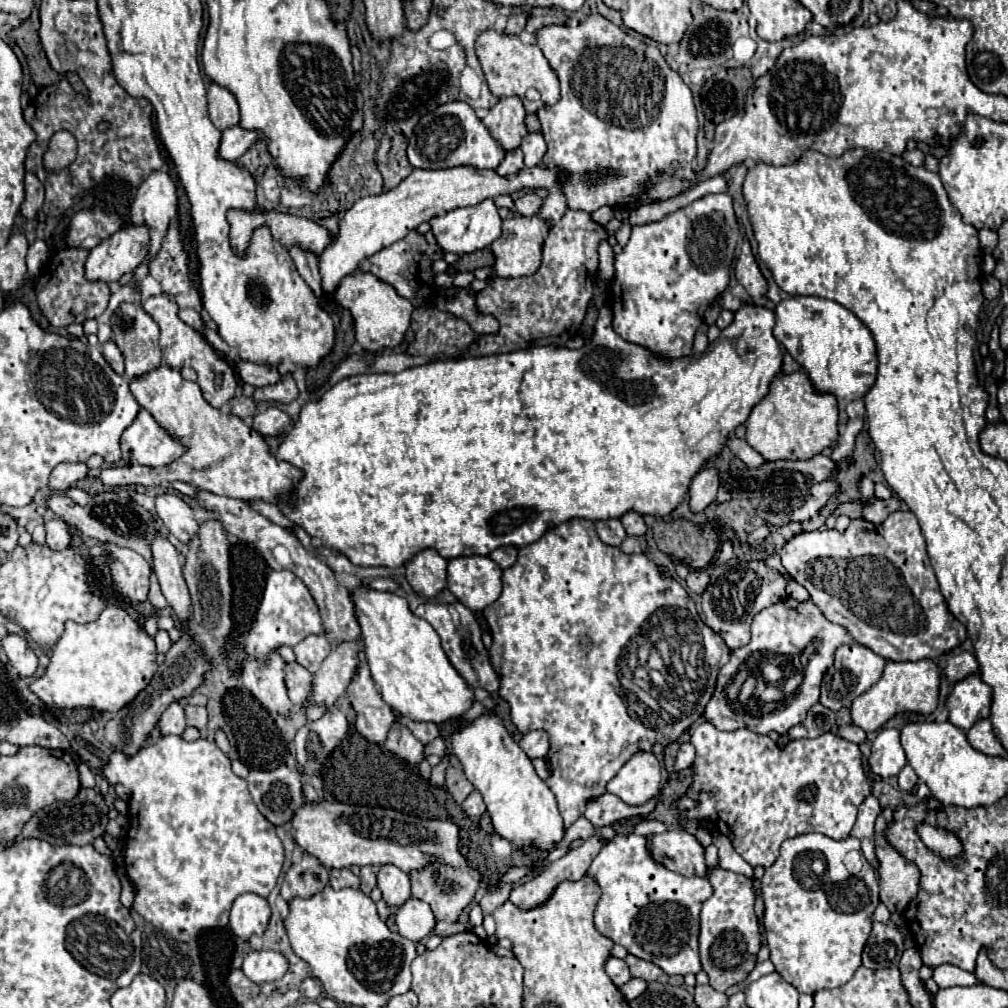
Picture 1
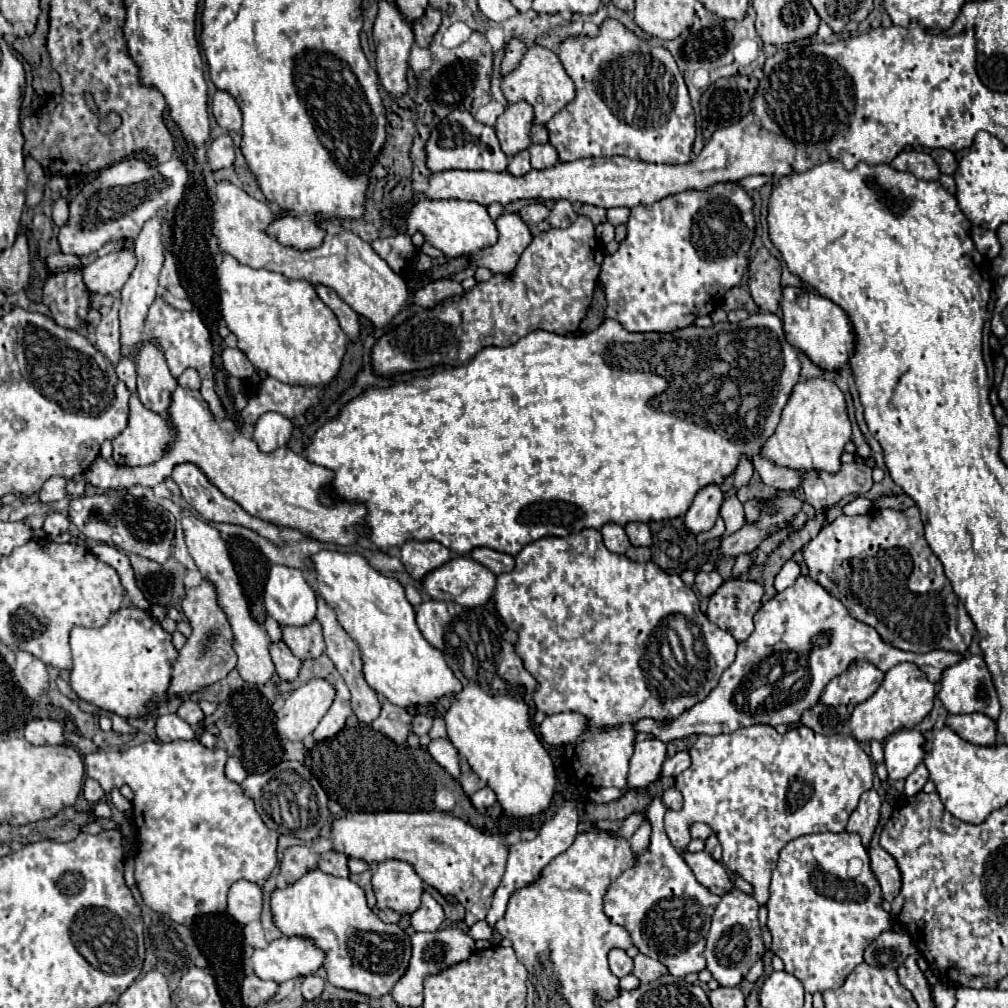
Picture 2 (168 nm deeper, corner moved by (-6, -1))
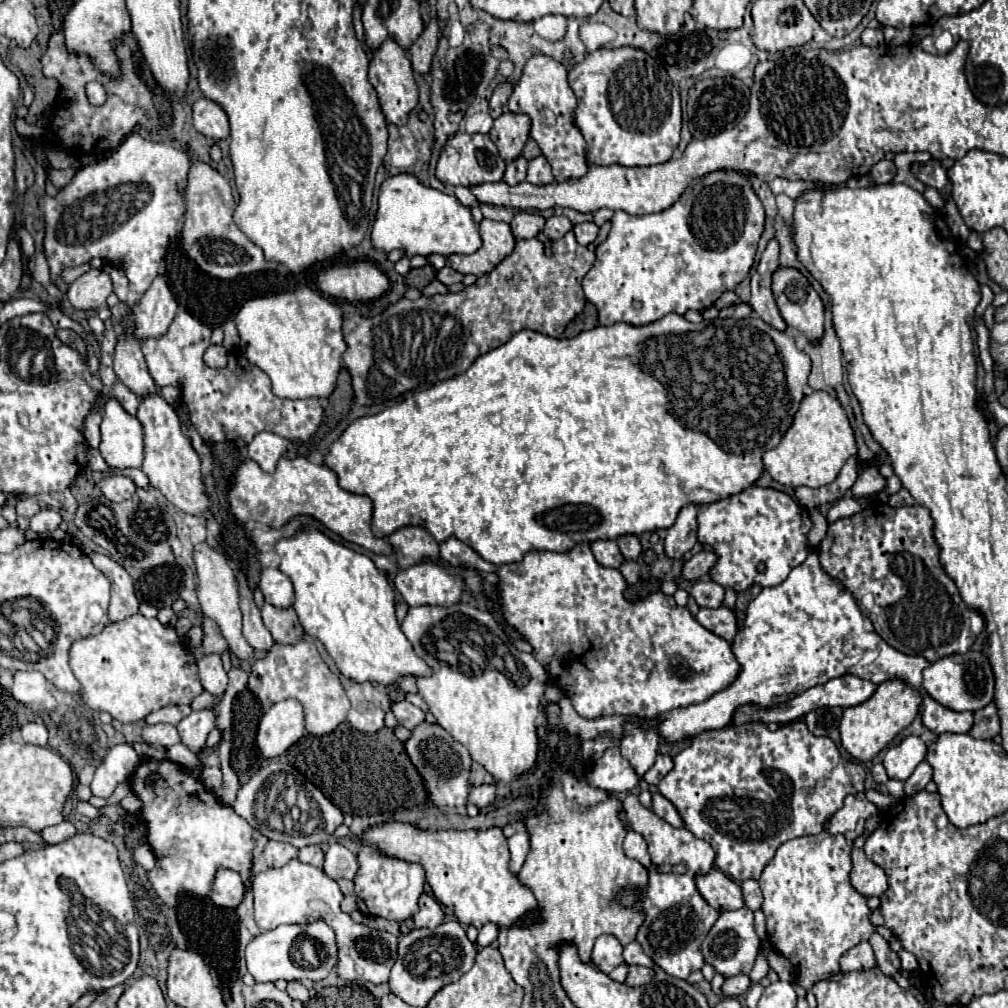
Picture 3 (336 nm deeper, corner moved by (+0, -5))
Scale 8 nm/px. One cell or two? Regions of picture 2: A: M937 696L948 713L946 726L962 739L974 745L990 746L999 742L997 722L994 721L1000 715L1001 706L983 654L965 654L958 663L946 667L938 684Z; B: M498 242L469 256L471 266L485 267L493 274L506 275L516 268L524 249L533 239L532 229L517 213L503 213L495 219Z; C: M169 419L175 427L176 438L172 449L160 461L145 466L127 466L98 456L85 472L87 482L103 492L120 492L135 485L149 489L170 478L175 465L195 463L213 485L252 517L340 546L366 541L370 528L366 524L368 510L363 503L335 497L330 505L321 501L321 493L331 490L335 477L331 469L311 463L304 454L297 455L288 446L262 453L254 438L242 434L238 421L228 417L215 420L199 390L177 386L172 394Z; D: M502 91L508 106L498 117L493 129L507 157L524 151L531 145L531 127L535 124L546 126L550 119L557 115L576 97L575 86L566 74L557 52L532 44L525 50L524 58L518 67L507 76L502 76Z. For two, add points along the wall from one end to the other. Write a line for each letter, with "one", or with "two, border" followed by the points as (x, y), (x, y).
A: two, border (948, 714), (983, 712), (994, 720)
B: one
C: one
D: two, border (509, 104), (525, 100), (532, 107), (534, 122)

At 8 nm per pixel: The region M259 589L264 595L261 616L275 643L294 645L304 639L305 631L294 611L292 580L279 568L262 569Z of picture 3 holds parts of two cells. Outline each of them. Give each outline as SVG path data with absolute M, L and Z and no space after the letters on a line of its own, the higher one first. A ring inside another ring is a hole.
M279 568L262 569L259 589L264 595L265 603L285 609L293 606L295 593L292 580Z
M264 602L263 605L261 608L262 620L274 638L275 643L294 645L304 639L306 634L293 606L278 609L269 603Z

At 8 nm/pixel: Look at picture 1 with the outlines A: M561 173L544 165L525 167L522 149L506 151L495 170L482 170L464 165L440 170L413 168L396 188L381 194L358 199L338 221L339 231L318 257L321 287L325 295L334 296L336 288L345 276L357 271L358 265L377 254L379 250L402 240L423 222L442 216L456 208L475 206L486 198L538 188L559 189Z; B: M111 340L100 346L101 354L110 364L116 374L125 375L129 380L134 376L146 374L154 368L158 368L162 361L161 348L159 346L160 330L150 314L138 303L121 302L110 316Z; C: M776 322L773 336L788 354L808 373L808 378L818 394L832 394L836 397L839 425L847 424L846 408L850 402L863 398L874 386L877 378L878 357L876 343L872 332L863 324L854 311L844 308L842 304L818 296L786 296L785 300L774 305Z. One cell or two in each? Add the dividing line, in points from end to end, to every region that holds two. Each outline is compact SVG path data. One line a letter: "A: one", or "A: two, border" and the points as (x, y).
A: two, border (524, 167), (507, 175), (501, 175), (494, 171)
B: two, border (111, 339), (121, 354), (125, 374)
C: one

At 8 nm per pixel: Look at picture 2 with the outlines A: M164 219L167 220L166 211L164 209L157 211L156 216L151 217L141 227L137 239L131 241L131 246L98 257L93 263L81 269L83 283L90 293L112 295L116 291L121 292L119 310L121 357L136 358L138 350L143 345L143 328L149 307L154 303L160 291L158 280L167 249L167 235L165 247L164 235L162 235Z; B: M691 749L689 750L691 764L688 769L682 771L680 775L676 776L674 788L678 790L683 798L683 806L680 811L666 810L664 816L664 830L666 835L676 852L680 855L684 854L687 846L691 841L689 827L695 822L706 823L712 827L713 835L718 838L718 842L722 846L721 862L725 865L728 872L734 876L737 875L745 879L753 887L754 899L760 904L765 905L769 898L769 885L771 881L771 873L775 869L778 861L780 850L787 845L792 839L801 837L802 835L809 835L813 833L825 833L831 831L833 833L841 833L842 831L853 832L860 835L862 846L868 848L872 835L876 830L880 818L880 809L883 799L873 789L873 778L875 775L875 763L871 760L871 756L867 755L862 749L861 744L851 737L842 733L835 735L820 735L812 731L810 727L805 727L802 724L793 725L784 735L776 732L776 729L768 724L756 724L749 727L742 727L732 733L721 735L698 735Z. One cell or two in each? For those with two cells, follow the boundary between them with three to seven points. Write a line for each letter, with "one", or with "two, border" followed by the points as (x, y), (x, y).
A: two, border (131, 246), (135, 255), (135, 265), (129, 277), (122, 285), (121, 291)
B: two, border (872, 788), (866, 790), (859, 797), (855, 808), (849, 814), (845, 829)

